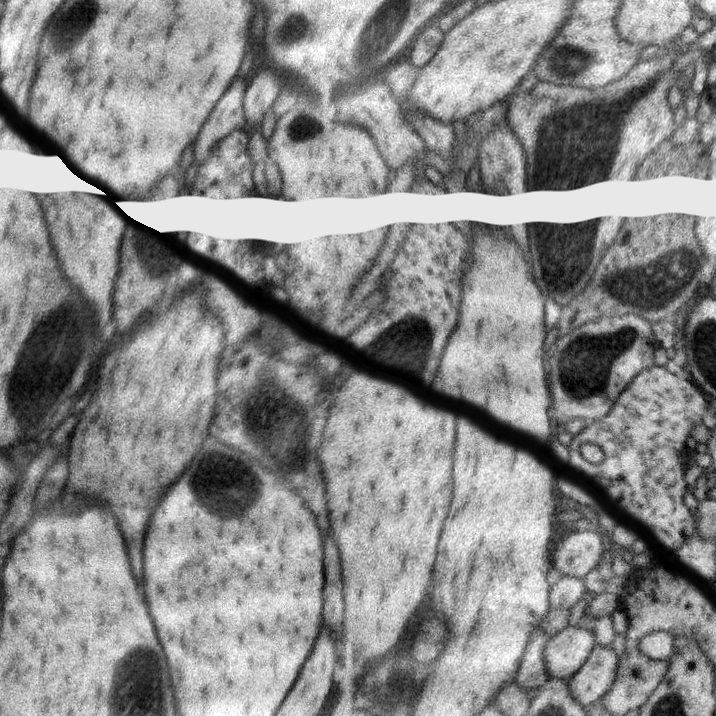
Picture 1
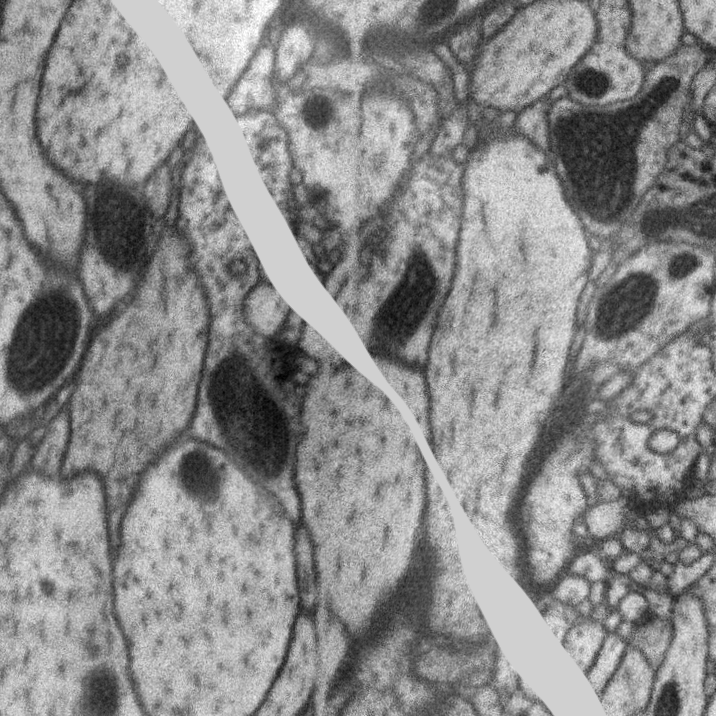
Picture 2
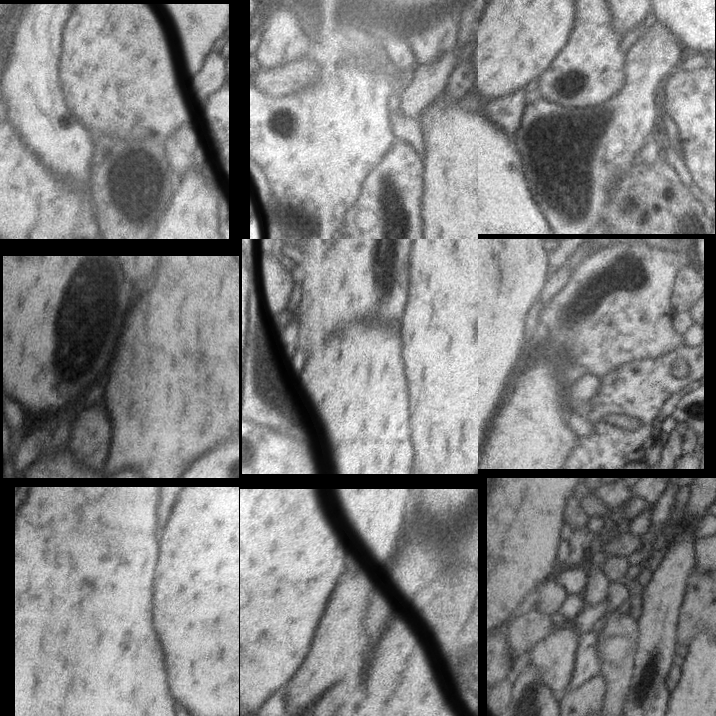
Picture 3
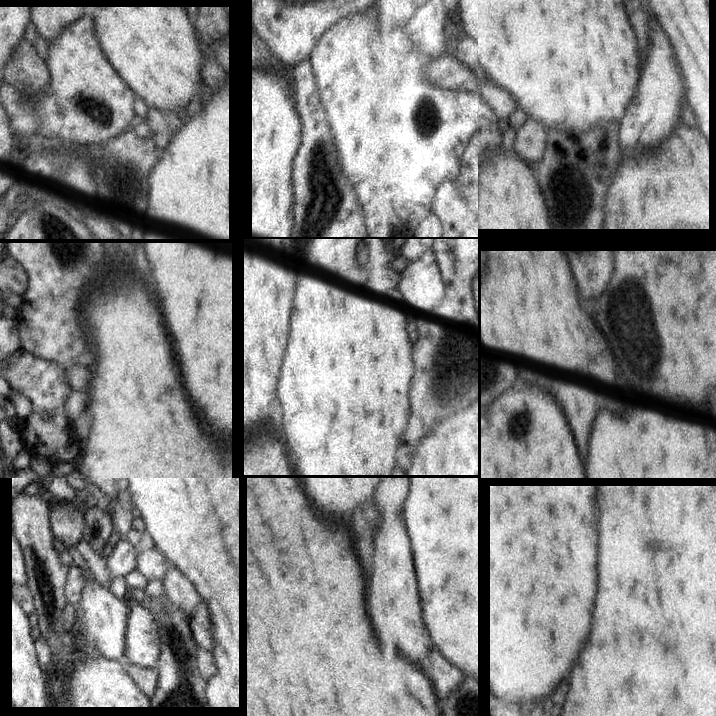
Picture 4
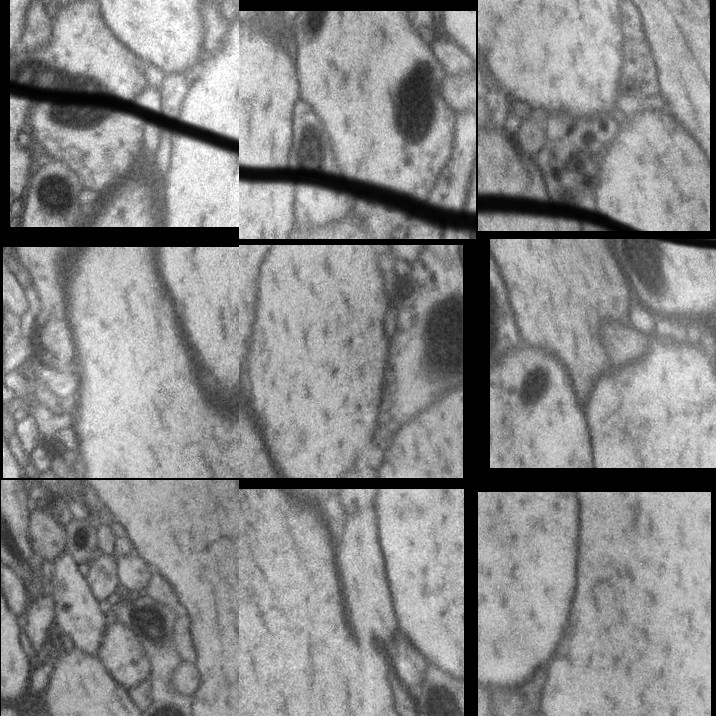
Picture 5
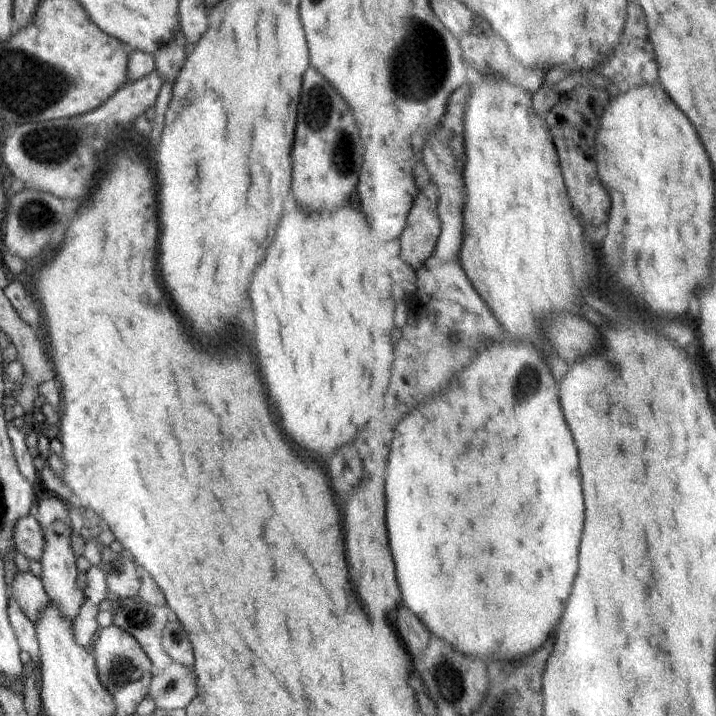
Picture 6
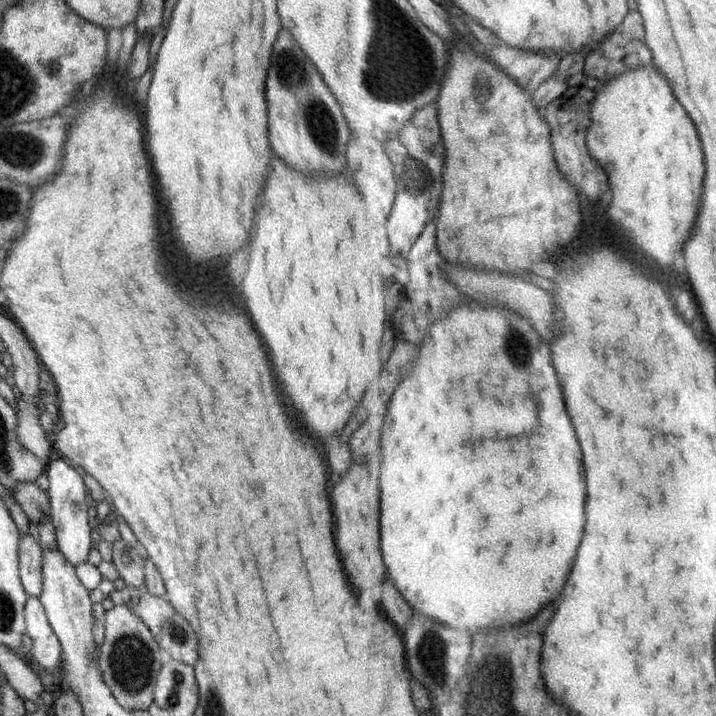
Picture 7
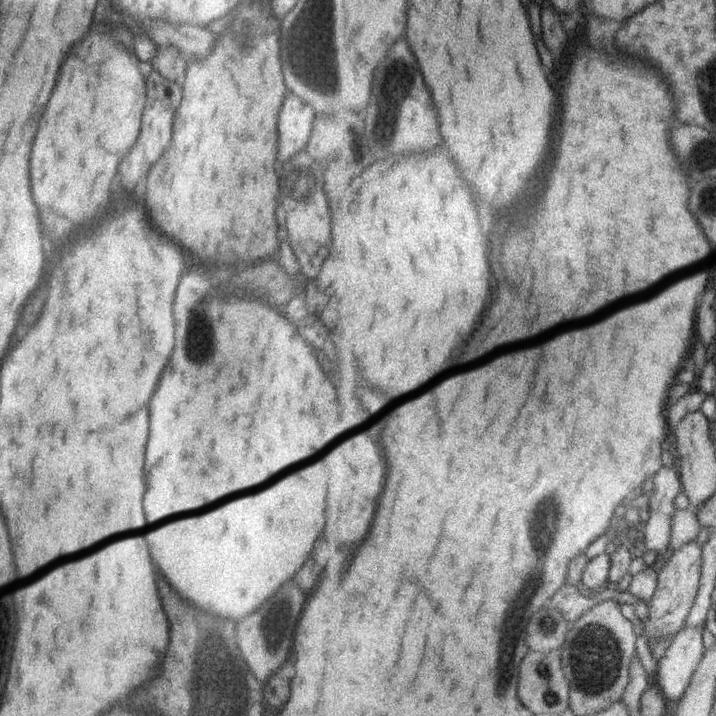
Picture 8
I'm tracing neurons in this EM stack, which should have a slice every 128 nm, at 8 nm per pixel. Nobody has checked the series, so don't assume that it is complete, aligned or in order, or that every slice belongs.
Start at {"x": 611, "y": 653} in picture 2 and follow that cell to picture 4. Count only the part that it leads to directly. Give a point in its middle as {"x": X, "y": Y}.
{"x": 105, "y": 618}

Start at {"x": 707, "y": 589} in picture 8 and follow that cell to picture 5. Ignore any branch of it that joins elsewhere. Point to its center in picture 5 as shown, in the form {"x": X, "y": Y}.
{"x": 41, "y": 615}

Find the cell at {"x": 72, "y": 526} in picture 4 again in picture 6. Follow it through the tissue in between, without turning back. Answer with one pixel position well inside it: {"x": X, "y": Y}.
{"x": 29, "y": 539}

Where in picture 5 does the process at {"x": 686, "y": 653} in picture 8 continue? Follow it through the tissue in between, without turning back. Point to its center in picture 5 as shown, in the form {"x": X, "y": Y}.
{"x": 13, "y": 588}

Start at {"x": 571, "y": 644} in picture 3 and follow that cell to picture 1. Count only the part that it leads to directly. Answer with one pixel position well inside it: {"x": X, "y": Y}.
{"x": 565, "y": 654}

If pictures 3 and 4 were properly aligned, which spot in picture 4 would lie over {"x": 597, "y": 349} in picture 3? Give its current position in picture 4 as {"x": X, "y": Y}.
{"x": 91, "y": 335}

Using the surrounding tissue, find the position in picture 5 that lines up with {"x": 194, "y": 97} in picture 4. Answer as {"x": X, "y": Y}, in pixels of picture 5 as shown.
{"x": 216, "y": 74}

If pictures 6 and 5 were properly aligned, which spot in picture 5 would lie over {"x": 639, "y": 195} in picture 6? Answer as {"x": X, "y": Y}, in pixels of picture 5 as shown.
{"x": 628, "y": 204}

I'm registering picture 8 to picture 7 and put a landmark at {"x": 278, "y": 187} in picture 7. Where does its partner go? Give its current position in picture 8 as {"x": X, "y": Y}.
{"x": 435, "y": 203}

